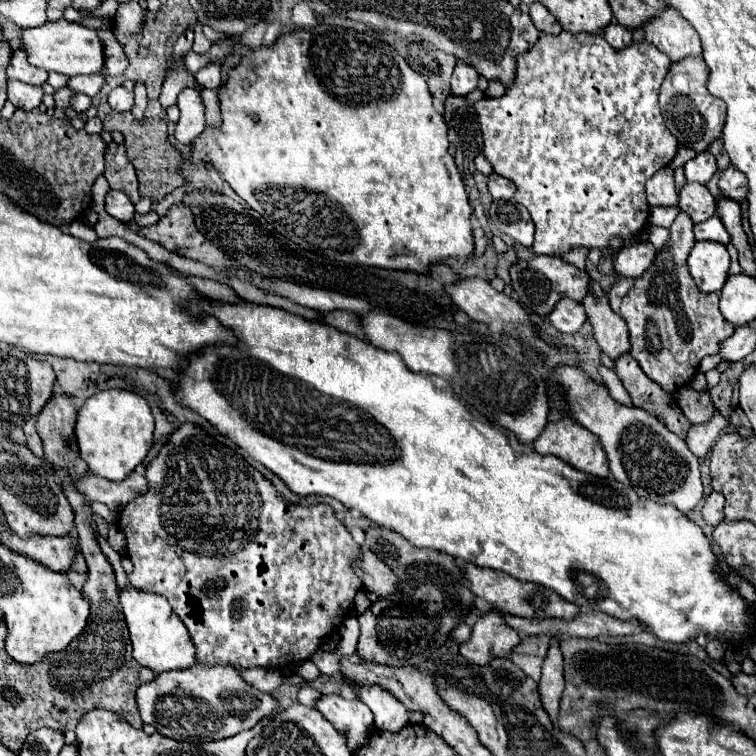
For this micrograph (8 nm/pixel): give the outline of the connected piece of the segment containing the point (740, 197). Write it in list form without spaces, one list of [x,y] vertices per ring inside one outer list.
[[[728,167],[724,173],[720,173],[720,193],[732,201],[744,201],[748,195],[748,181],[746,177],[736,169],[736,167]]]

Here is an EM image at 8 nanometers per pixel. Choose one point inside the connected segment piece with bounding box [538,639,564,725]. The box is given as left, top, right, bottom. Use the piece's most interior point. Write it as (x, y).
(551, 685)

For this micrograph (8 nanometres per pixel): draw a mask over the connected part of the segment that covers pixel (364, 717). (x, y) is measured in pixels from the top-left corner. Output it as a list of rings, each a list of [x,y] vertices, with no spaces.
[[[324,695],[316,709],[346,737],[352,751],[368,743],[370,733],[374,731],[374,715],[362,701],[346,701],[340,695]]]

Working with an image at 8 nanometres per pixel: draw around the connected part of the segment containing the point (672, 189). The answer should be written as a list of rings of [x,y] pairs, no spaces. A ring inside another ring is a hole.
[[[670,167],[660,169],[652,179],[646,181],[646,199],[650,207],[676,207],[676,185],[674,185],[674,173]]]

